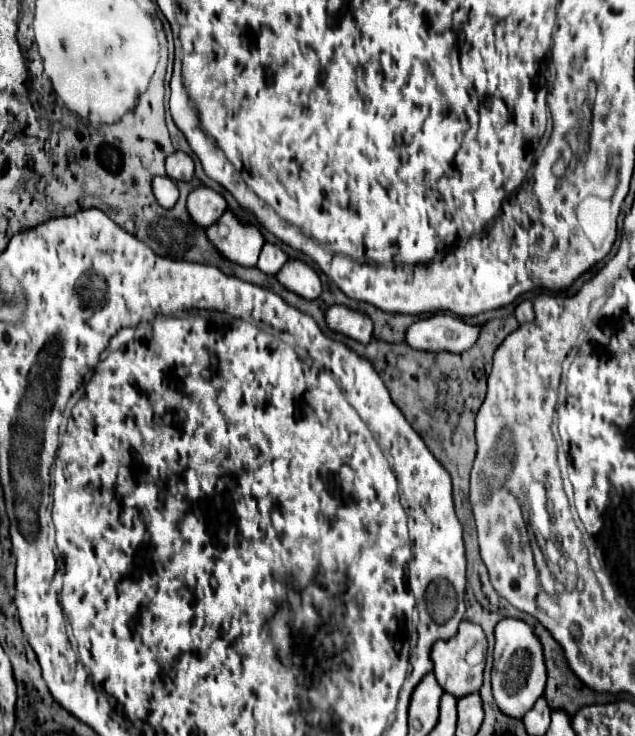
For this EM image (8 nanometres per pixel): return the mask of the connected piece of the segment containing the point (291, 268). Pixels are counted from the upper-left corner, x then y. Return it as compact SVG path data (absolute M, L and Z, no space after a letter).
M290 259L286 265L278 271L276 279L290 291L306 297L306 299L318 299L322 293L322 281L318 273L302 259Z

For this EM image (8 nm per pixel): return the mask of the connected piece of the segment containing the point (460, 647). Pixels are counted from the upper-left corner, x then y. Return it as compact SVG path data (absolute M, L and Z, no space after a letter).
M464 619L458 627L458 633L446 641L436 641L432 647L432 661L434 661L434 675L446 693L454 697L464 697L468 693L476 693L484 681L484 667L486 667L486 651L488 641L484 629L468 619Z

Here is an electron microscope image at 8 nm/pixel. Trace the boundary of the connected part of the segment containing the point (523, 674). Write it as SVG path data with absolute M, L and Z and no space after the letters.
M506 617L496 625L496 645L494 645L494 671L492 671L492 691L498 709L510 713L510 717L524 717L546 687L546 663L540 639L534 627L522 619Z

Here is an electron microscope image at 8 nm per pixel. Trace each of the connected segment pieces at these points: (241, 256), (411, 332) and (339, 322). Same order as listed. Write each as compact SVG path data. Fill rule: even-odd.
M226 211L222 215L220 223L226 223L230 231L228 231L226 237L220 237L218 225L208 227L208 237L212 239L212 243L230 261L240 263L244 267L254 267L256 261L258 261L260 249L264 245L264 237L262 237L260 229L252 223L244 223L232 211Z
M440 313L410 325L406 331L406 343L422 351L464 353L476 345L480 329L482 325L470 325L456 315Z
M332 305L326 311L326 323L332 331L340 331L350 339L368 343L372 339L372 321L360 311L352 311L346 305Z

